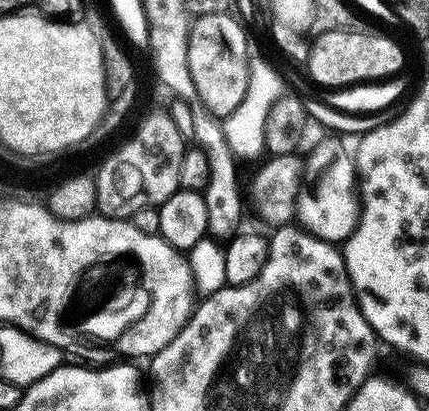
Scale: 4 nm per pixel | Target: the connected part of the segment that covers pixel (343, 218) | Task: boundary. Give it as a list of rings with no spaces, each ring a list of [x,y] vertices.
[[[341,149],[325,165],[317,178],[306,176],[297,193],[295,221],[300,228],[320,241],[344,243],[353,233],[359,216],[359,193],[355,188],[355,157]]]

